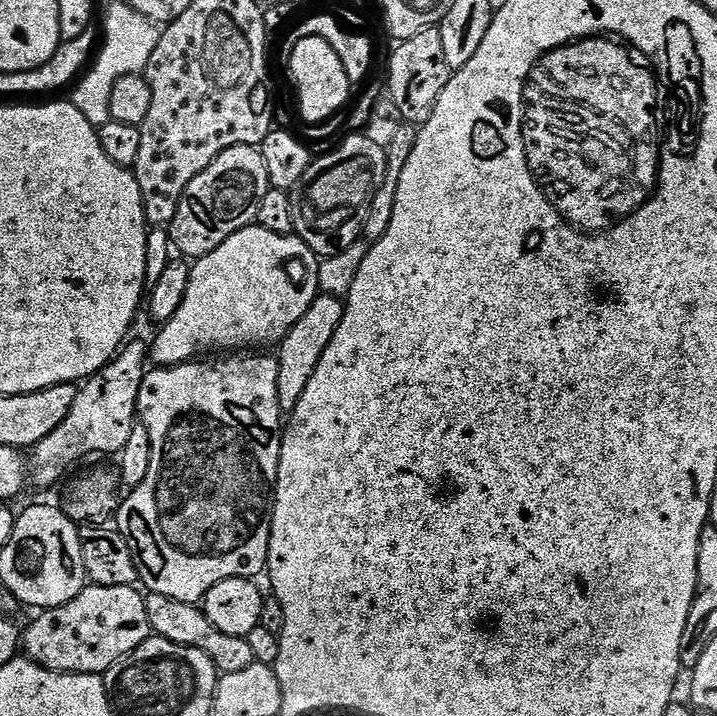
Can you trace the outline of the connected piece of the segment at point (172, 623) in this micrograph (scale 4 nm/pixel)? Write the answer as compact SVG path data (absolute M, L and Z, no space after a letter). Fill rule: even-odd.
M155 594L149 595L145 599L144 605L155 635L187 648L202 650L216 663L217 673L234 674L237 670L246 670L246 666L256 663L254 650L250 647L248 637L222 634L222 630L218 630L210 622L210 618L206 618L203 607Z

